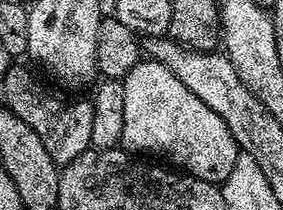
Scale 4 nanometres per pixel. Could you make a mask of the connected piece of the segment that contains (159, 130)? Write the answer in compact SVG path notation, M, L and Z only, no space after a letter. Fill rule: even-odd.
M138 61L122 81L122 142L129 151L145 150L152 154L157 150L162 157L169 158L164 160L183 173L217 184L226 181L242 151L234 136L230 136L230 128L222 124L222 116L218 116L218 112L206 108L206 104L202 104L202 100L198 100L198 96L194 96L194 92L190 92L190 88L186 88L182 80L178 80L178 76L174 76L174 72L170 72L170 68L160 62Z

